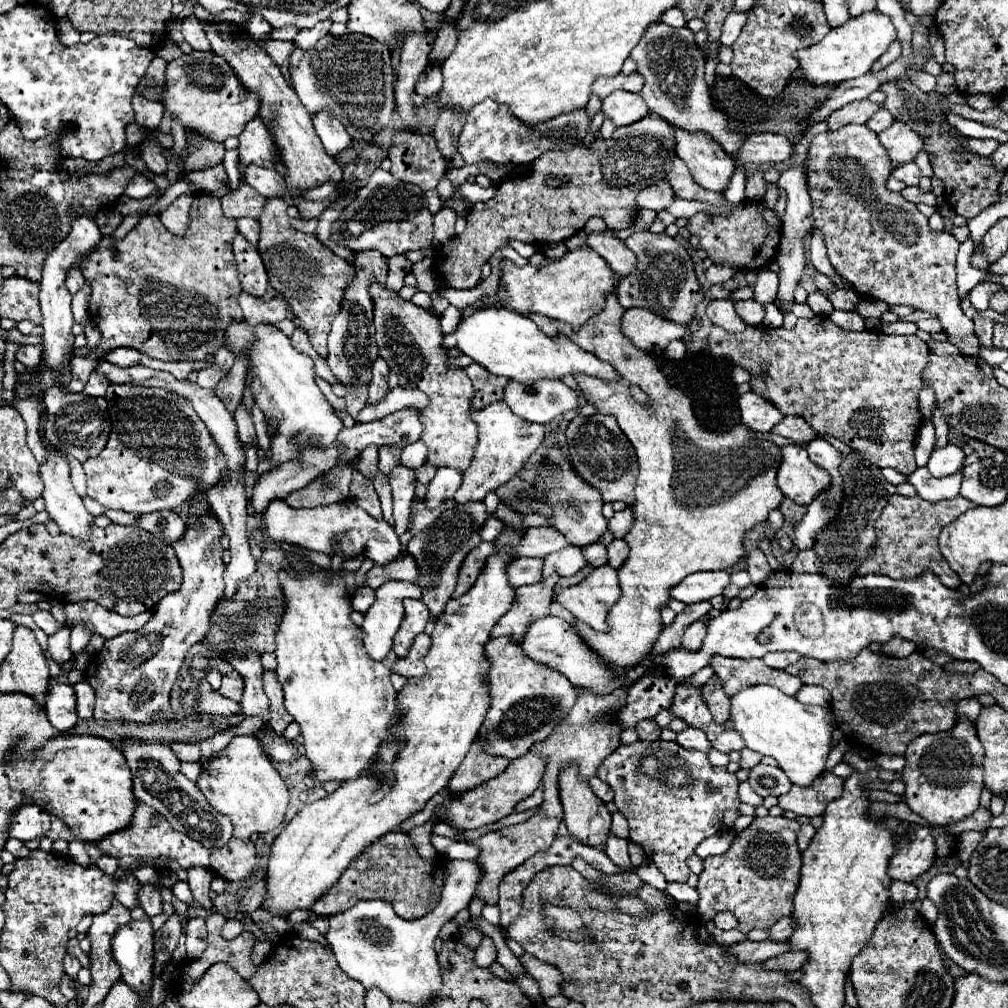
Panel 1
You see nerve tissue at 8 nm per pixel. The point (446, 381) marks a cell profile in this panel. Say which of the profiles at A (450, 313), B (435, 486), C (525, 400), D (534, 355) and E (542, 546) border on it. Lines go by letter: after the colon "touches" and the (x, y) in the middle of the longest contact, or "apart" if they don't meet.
A: touches (440, 326)
B: touches (451, 467)
C: apart
D: touches (441, 343)
E: apart

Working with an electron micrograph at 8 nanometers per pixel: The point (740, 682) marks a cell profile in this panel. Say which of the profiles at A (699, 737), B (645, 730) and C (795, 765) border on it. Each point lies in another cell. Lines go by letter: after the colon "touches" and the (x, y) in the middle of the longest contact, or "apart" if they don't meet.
A: apart
B: apart
C: touches (764, 684)

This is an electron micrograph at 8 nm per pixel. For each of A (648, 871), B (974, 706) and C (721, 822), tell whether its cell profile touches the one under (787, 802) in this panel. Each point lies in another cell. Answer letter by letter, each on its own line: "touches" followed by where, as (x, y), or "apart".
A: apart
B: apart
C: apart

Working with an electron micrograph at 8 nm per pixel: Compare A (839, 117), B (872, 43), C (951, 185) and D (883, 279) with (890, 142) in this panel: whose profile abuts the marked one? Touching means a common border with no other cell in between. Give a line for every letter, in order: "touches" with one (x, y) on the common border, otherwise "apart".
A: apart
B: apart
C: touches (912, 130)
D: touches (885, 151)

